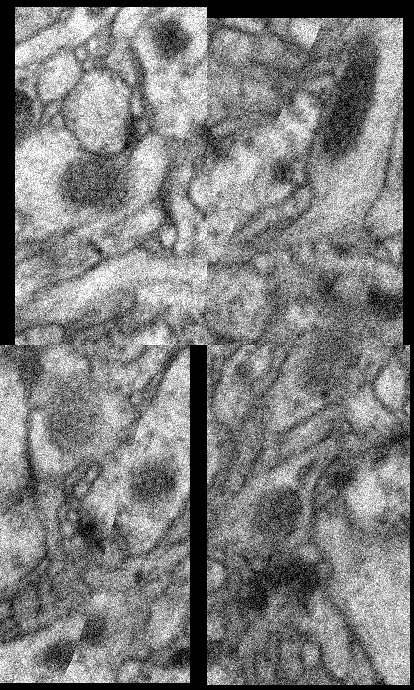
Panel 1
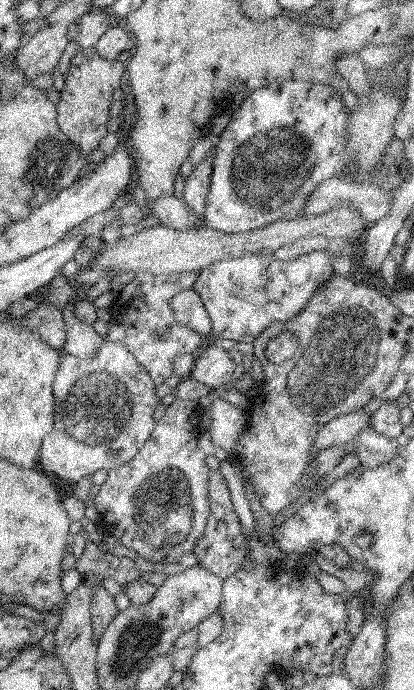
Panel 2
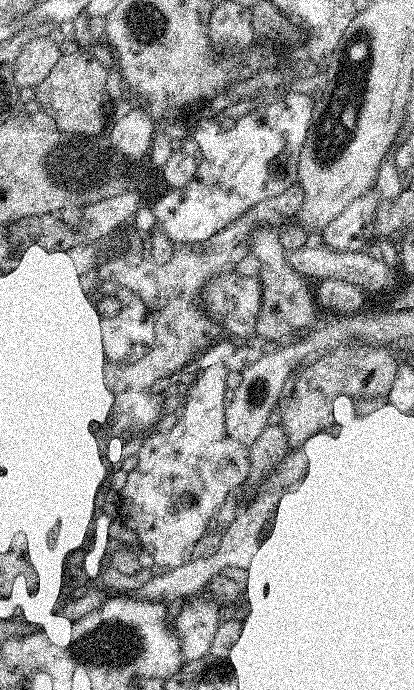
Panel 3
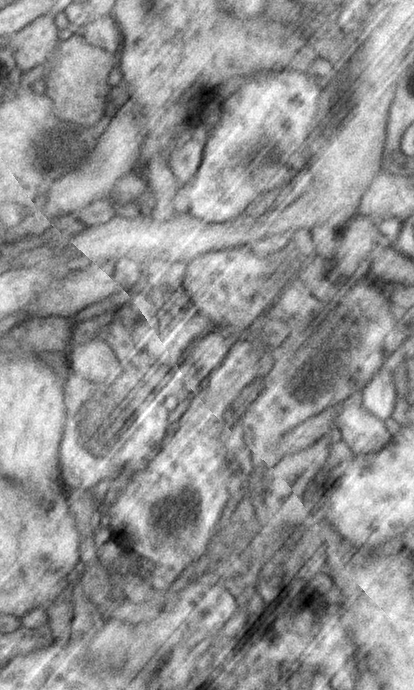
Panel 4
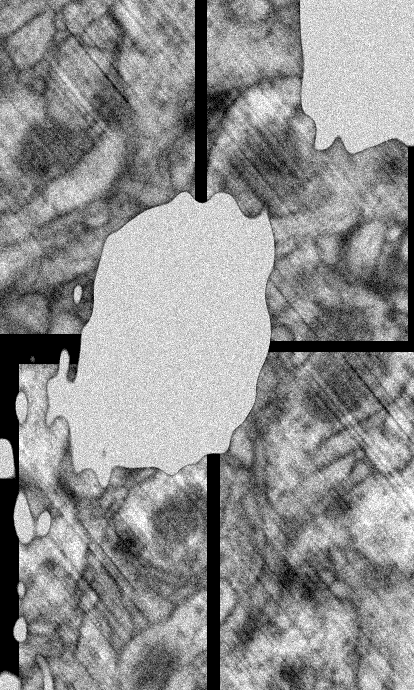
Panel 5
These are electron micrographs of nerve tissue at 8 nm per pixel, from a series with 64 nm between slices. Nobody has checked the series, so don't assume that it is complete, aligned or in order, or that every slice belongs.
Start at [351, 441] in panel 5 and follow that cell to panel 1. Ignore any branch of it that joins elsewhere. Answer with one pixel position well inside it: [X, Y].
[311, 432]

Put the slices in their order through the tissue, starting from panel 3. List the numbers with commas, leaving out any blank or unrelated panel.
3, 1, 4, 5, 2

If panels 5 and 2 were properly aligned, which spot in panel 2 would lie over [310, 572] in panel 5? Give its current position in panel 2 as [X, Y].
[297, 565]

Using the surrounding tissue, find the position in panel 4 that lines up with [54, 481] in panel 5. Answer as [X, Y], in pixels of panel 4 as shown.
[46, 475]

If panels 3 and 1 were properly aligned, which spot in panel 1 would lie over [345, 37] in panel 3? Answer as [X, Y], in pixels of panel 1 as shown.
[351, 39]

